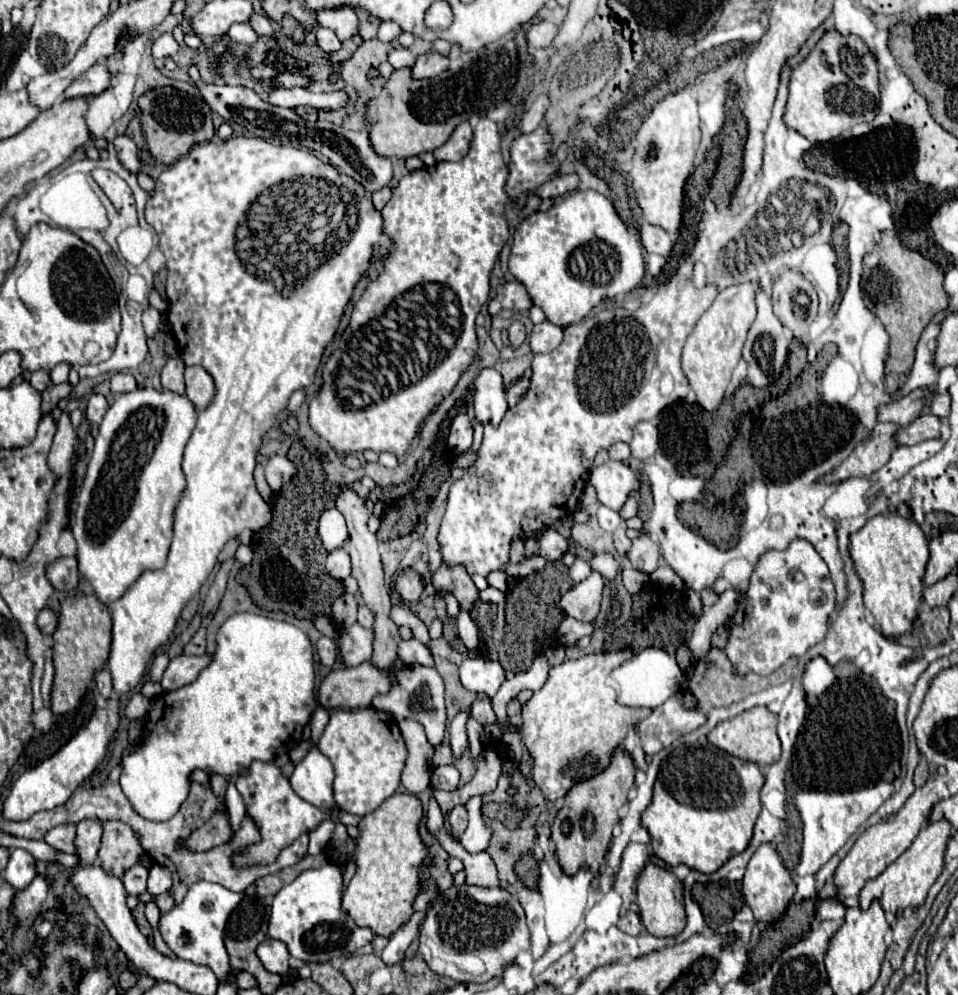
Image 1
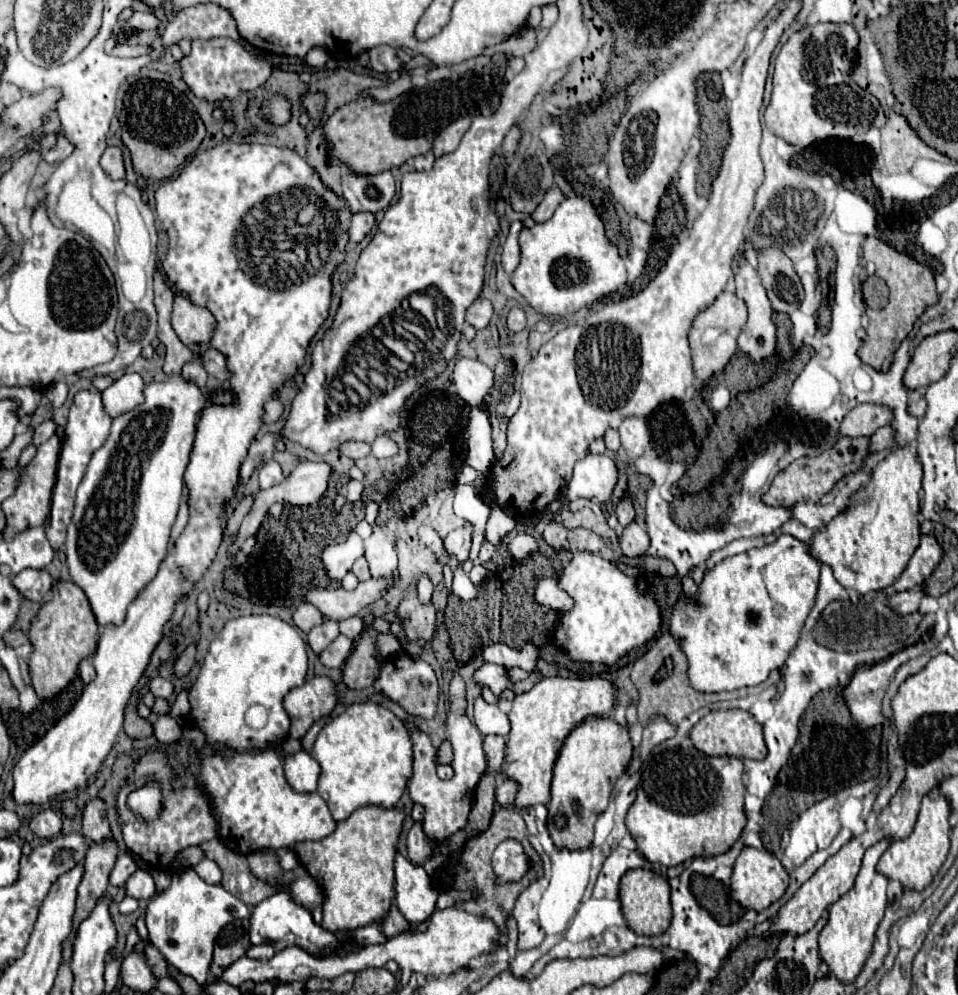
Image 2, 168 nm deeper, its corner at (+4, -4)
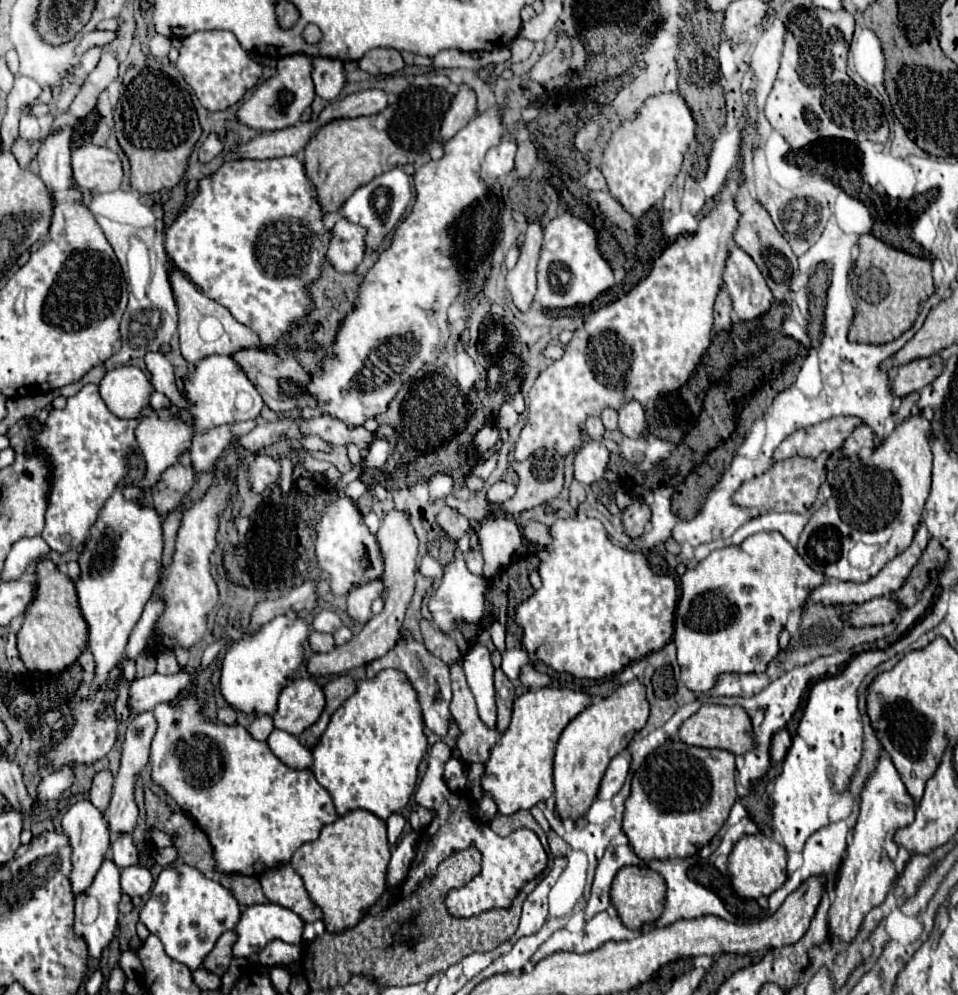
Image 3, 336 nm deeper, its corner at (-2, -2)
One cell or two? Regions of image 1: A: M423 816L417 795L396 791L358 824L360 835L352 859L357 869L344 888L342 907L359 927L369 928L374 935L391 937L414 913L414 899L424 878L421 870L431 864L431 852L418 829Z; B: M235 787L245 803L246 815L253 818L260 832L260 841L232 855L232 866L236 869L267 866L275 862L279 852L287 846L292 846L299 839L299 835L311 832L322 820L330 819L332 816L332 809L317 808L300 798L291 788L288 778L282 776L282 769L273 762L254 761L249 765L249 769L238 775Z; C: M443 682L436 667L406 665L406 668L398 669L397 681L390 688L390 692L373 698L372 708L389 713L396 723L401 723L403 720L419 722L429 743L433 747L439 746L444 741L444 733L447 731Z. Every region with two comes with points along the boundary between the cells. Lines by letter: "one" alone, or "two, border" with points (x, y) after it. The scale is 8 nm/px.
A: one
B: one
C: one

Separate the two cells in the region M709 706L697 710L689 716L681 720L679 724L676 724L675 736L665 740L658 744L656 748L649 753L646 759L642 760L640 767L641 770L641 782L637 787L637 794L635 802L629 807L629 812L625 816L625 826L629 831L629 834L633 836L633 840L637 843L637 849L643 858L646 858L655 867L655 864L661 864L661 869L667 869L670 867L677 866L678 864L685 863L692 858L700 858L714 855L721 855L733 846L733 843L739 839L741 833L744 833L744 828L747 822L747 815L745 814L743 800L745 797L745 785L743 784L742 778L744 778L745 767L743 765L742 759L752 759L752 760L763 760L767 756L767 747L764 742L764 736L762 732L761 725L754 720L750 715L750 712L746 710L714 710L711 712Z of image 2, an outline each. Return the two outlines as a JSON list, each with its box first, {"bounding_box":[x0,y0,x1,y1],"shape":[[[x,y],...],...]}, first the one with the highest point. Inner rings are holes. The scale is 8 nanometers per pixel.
[{"bounding_box":[625,706,747,869],"shape":[[[705,706],[681,720],[676,724],[675,736],[658,744],[641,762],[641,782],[637,787],[635,802],[625,816],[625,826],[637,843],[636,850],[653,867],[661,864],[661,869],[667,869],[692,858],[721,855],[744,833],[747,815],[743,807],[746,792],[742,780],[745,772],[742,759],[734,756],[707,756],[695,749],[690,742],[691,727],[708,714],[709,709],[709,706]]]},{"bounding_box":[689,710,767,760],"shape":[[[714,710],[700,718],[689,733],[692,746],[707,756],[734,756],[739,759],[763,760],[767,747],[761,725],[746,710]]]}]

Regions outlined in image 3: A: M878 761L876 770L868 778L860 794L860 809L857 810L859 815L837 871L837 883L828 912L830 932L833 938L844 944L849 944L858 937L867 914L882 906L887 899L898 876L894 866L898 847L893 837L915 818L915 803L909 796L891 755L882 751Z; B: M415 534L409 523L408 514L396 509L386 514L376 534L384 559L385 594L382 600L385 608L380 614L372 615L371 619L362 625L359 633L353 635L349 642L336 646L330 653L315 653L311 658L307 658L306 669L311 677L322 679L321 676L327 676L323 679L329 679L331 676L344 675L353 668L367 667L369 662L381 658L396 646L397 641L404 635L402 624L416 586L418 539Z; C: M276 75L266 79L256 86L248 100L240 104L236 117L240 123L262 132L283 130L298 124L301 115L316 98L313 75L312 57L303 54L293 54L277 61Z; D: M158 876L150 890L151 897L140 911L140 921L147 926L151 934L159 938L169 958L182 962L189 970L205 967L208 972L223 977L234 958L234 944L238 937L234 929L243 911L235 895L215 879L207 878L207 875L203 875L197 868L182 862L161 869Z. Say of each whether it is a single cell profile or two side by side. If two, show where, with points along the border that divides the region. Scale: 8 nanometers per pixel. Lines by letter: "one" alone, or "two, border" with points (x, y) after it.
A: one
B: one
C: one
D: two, border (233, 929), (227, 929), (216, 940), (202, 961), (203, 966)

